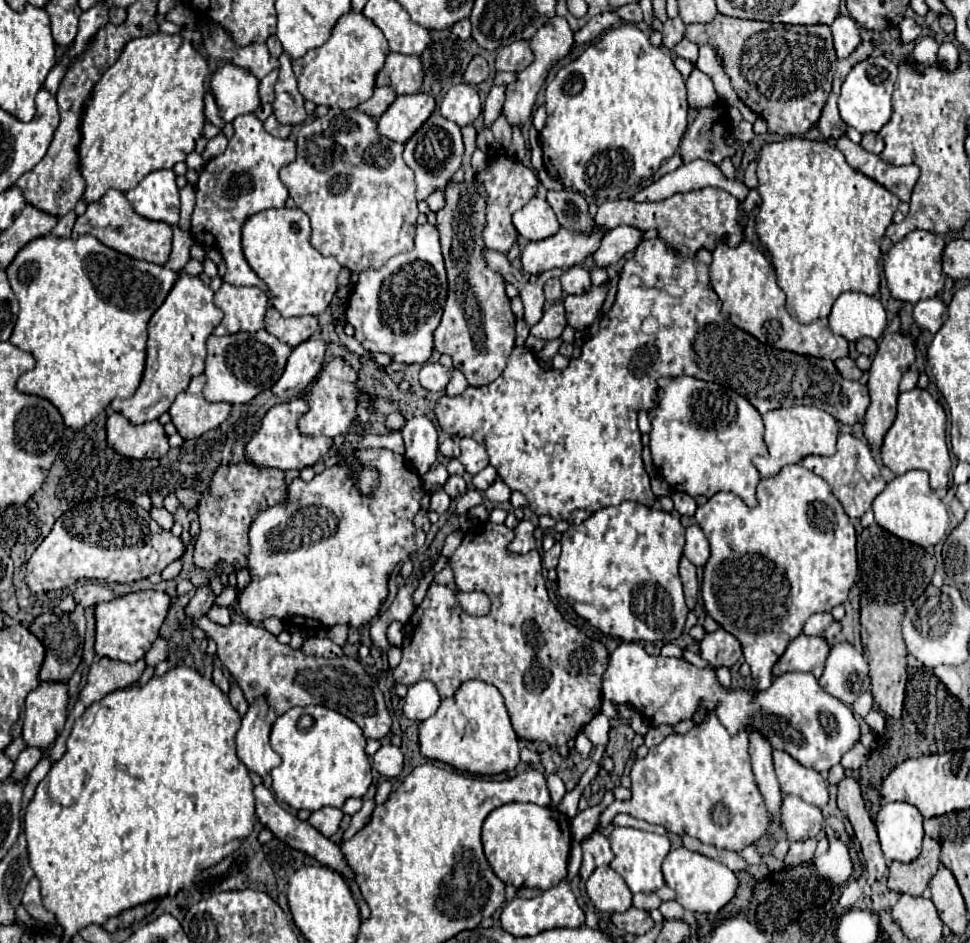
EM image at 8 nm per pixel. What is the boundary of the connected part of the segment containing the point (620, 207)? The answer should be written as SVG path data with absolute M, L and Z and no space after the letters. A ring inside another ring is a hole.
M700 188L694 192L686 194L674 194L668 200L662 202L632 202L628 198L620 198L616 202L606 202L598 206L596 212L596 226L610 230L616 226L634 226L638 230L650 230L656 228L658 236L668 242L674 250L680 250L682 256L694 254L698 248L708 248L714 250L716 244L726 242L730 246L736 246L742 242L742 230L738 226L738 216L740 216L740 202L730 196L728 192L720 188Z

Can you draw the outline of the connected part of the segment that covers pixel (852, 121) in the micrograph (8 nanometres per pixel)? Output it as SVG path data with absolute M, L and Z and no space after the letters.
M870 56L862 62L858 62L850 74L846 76L844 84L842 84L842 92L838 98L838 108L840 108L840 116L842 120L856 128L860 134L868 134L868 132L880 132L882 126L890 120L892 116L892 104L890 104L890 96L892 96L892 88L898 76L898 68L894 62L890 62L884 56Z

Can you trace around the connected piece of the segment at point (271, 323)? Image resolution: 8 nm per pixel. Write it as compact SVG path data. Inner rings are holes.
M268 306L264 328L270 334L274 334L280 342L286 342L290 346L298 346L318 330L318 320L316 320L316 316L284 318L274 306Z

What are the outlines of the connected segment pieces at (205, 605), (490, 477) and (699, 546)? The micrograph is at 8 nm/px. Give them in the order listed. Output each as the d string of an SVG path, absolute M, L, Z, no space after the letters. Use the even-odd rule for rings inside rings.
M204 584L204 586L196 588L196 594L192 596L192 600L190 600L188 608L186 608L186 614L188 614L190 618L204 616L204 614L212 608L214 600L216 600L216 594L212 592L212 588L210 588L208 584Z
M486 466L482 472L478 472L478 474L474 476L474 486L476 486L476 490L484 492L494 480L496 480L496 470L494 470L494 466Z
M692 524L686 528L686 546L684 546L684 556L694 564L694 566L704 566L710 558L710 546L704 536L704 532Z

